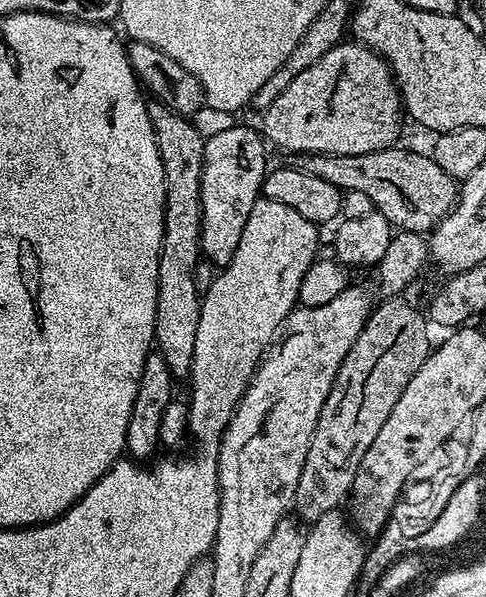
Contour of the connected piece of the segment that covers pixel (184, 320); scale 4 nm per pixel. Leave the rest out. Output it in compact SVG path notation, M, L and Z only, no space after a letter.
M156 101L149 103L149 116L159 145L159 157L165 174L165 236L161 242L161 260L157 278L157 308L153 337L156 350L174 380L190 374L195 353L195 333L199 329L202 296L197 295L193 270L199 260L201 201L199 197L201 159L205 139L186 116Z

